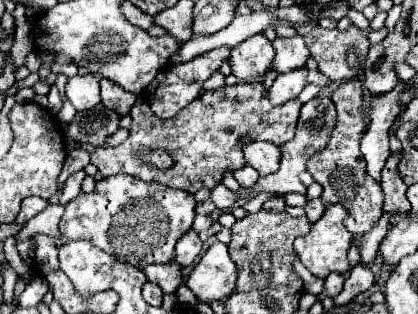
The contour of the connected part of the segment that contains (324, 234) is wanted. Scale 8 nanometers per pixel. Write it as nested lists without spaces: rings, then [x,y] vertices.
[[[329,205],[323,213],[323,217],[311,225],[311,231],[307,237],[295,239],[295,251],[301,259],[301,263],[315,275],[325,279],[331,271],[343,273],[347,271],[347,247],[351,245],[351,231],[343,225],[343,219],[347,217],[347,211],[343,205]]]

